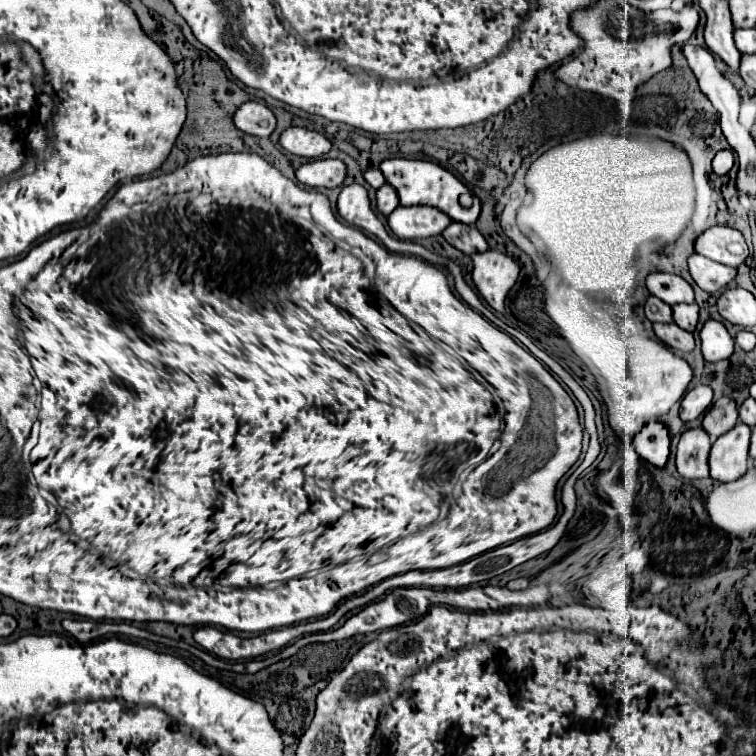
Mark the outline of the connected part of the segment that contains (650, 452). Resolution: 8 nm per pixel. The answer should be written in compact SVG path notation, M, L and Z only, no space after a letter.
M653 420L641 428L633 440L633 446L643 460L663 468L669 458L669 430L661 422Z

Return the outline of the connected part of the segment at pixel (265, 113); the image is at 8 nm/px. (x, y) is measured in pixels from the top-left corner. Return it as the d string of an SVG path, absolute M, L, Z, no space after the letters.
M253 100L241 104L235 110L233 122L241 132L251 134L251 136L259 136L259 138L267 138L275 130L273 112L265 104L253 102Z

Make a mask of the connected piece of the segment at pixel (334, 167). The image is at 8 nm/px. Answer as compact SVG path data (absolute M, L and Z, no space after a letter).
M319 158L301 164L295 176L301 184L311 188L337 188L345 180L345 164L333 158Z

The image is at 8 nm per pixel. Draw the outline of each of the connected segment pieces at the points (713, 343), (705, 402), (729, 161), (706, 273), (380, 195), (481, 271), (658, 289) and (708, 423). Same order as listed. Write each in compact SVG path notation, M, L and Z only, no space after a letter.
M707 320L701 330L701 352L707 362L719 362L733 354L733 338L717 320Z
M697 384L681 400L681 410L679 410L681 420L683 422L697 420L711 406L711 400L713 400L713 390L705 384Z
M721 150L713 158L713 172L717 176L725 176L733 168L733 152L731 150Z
M693 254L689 258L689 274L701 290L717 292L717 290L725 288L735 278L737 268L717 264L713 260L707 260L701 254Z
M385 184L377 190L377 210L385 216L389 216L395 208L399 206L399 198L397 198L397 192L393 190L393 186Z
M495 250L473 254L471 260L473 284L479 296L489 304L489 308L501 314L505 310L505 296L509 294L519 276L519 266L513 258Z
M651 272L647 276L647 288L653 296L657 296L659 300L663 300L669 306L675 304L693 304L695 296L693 296L693 288L689 282L685 282L681 276L677 274L665 274L665 272Z
M719 398L703 416L703 428L713 442L737 424L737 404L733 398Z

